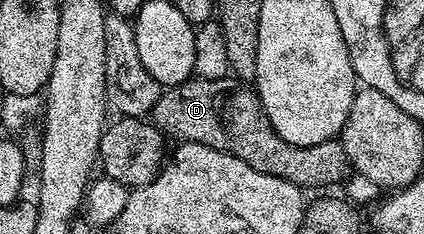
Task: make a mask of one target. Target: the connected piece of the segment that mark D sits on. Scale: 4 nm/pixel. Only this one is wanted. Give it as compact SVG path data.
M229 75L211 80L191 78L177 84L175 88L166 88L162 97L156 102L152 123L171 141L174 139L174 142L212 146L224 154L240 158L240 162L248 162L248 166L252 166L252 170L260 170L260 174L272 174L276 178L284 178L284 182L292 182L303 190L309 188L326 190L329 189L326 188L329 184L341 185L351 171L350 160L337 139L316 142L316 146L292 146L292 142L284 142L284 138L276 134L272 122L268 122L268 114L260 102L257 91L249 83L231 78Z

